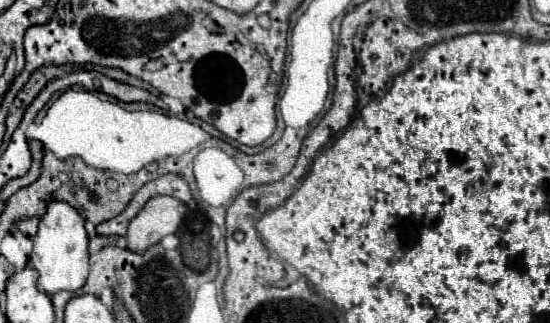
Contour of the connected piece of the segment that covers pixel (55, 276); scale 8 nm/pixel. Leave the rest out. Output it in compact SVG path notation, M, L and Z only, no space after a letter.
M51 202L47 214L39 222L39 232L35 236L35 250L31 254L31 266L39 272L39 290L53 296L61 290L77 292L83 288L89 274L89 250L87 250L85 220L69 204Z

